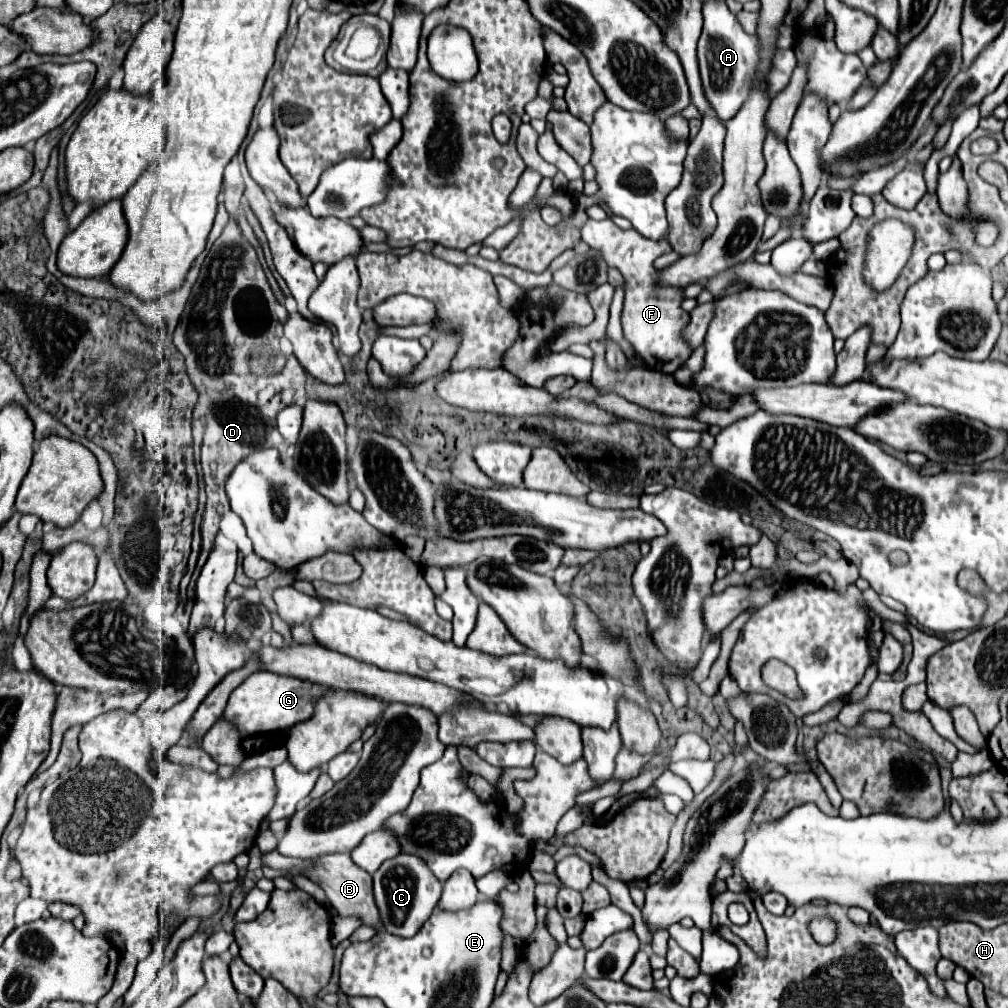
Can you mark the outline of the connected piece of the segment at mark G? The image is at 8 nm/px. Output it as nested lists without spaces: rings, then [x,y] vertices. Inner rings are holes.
[[[254,672],[250,674],[232,694],[224,716],[234,720],[240,734],[257,734],[260,732],[274,732],[292,728],[298,722],[312,718],[314,704],[328,692],[326,686],[300,680],[294,676],[280,676],[274,672]]]

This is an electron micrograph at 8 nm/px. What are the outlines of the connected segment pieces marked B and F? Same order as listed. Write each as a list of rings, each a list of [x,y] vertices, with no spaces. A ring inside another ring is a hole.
[[[326,854],[322,858],[316,858],[316,864],[310,870],[306,870],[306,878],[316,882],[318,886],[322,886],[332,908],[340,916],[356,916],[362,920],[364,926],[382,930],[380,912],[378,912],[378,906],[376,906],[374,894],[372,894],[372,876],[368,872],[364,872],[362,868],[358,868],[348,854]]]
[[[610,218],[602,222],[588,220],[580,232],[582,232],[582,240],[590,248],[596,248],[608,266],[618,268],[626,280],[626,300],[624,300],[624,310],[622,310],[624,338],[632,344],[634,352],[644,360],[646,368],[674,374],[692,354],[690,348],[682,342],[682,330],[688,324],[690,316],[688,312],[680,308],[680,302],[684,300],[682,290],[680,288],[658,288],[656,286],[658,270],[654,270],[652,266],[652,262],[658,256],[672,252],[672,246],[666,240],[662,242],[646,240],[634,228],[620,230]]]

